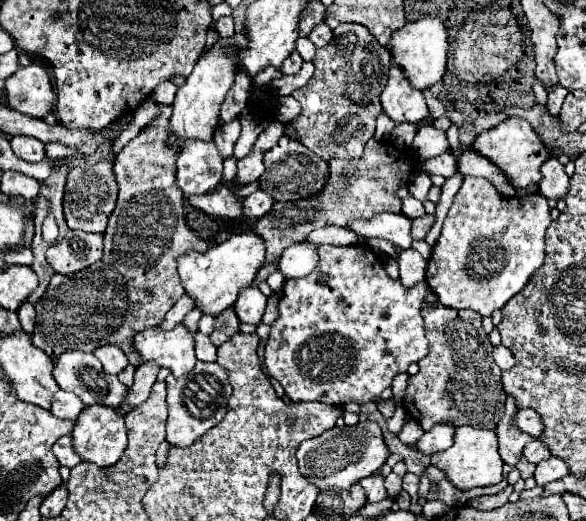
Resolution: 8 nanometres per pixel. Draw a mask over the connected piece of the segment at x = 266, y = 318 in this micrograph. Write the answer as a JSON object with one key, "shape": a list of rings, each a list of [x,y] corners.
{"shape":[[[273,293],[269,299],[267,299],[267,309],[265,309],[265,315],[263,315],[263,323],[271,325],[275,319],[277,319],[277,303],[279,303],[279,297]]]}

